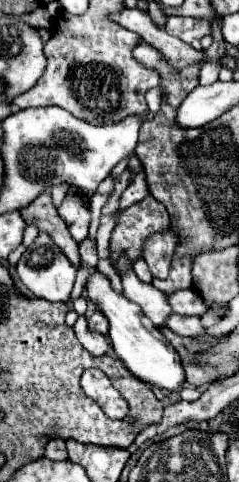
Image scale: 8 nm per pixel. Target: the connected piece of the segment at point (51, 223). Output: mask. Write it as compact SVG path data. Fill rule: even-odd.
M42 193L38 195L26 209L20 211L24 221L28 225L38 227L40 231L48 233L56 245L64 251L64 255L70 259L70 263L78 269L80 267L80 253L78 253L78 243L72 239L72 235L68 233L66 223L62 221L62 217L58 215L50 193Z

